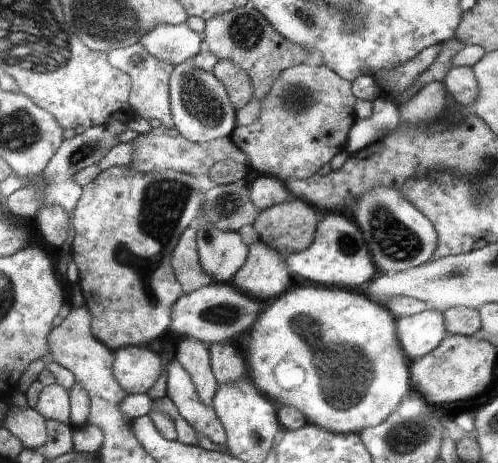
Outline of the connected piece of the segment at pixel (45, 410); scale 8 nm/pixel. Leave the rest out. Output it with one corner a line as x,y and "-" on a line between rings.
54,382
45,386
38,395
36,408
46,420
58,420
62,424
71,424
71,408
69,391

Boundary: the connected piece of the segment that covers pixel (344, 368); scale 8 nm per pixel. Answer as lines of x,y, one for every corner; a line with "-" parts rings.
322,285
292,288
271,300
250,328
250,378
261,394
272,402
294,406
302,412
307,424
316,424
330,432
359,434
368,426
384,422
410,392
412,362
400,346
396,321
385,305
378,306
370,302
368,296
364,298
356,292

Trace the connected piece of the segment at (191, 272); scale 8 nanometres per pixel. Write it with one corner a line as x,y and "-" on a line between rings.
191,225
182,232
178,244
174,247
170,264
176,280
182,286
183,294
188,294
214,281
202,270
197,252
197,229

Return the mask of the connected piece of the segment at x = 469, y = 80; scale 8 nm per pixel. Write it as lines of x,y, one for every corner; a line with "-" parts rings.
451,67
443,80
443,84
447,94
450,94
450,97
458,105
467,108
474,106
479,90
472,67

